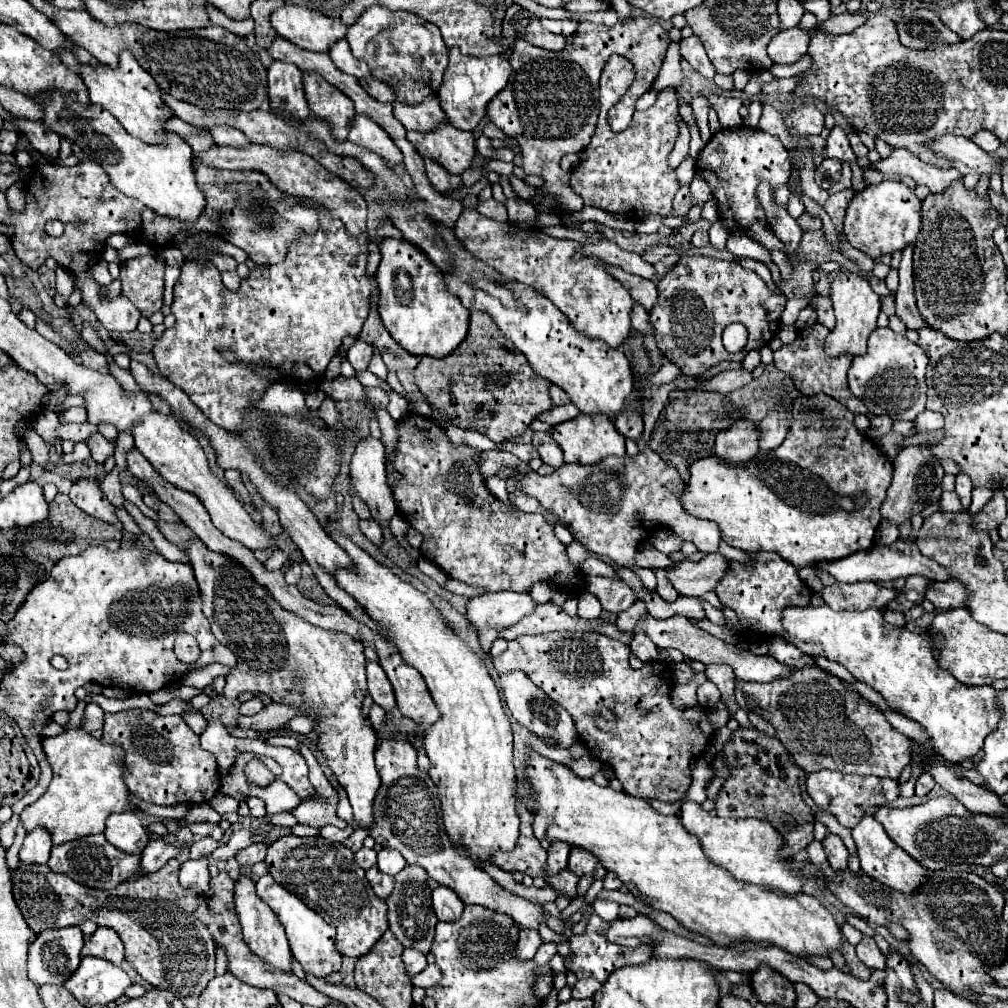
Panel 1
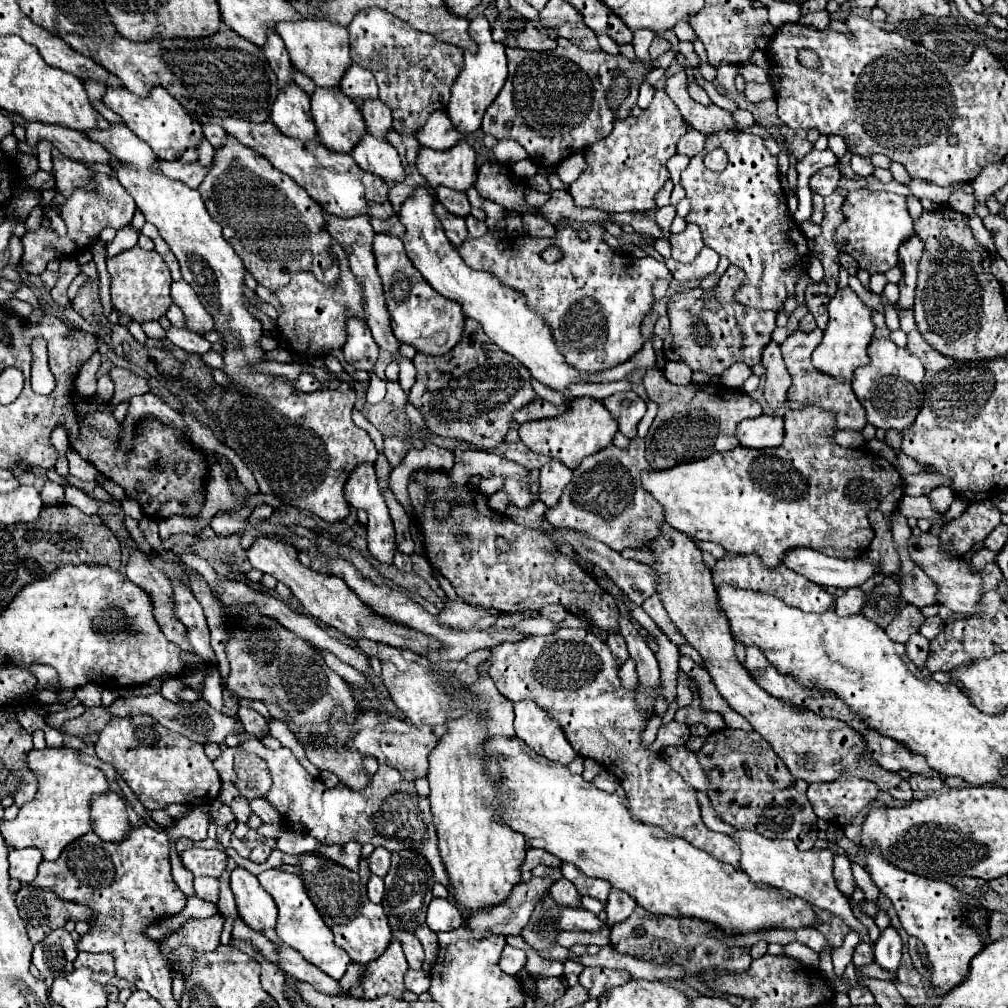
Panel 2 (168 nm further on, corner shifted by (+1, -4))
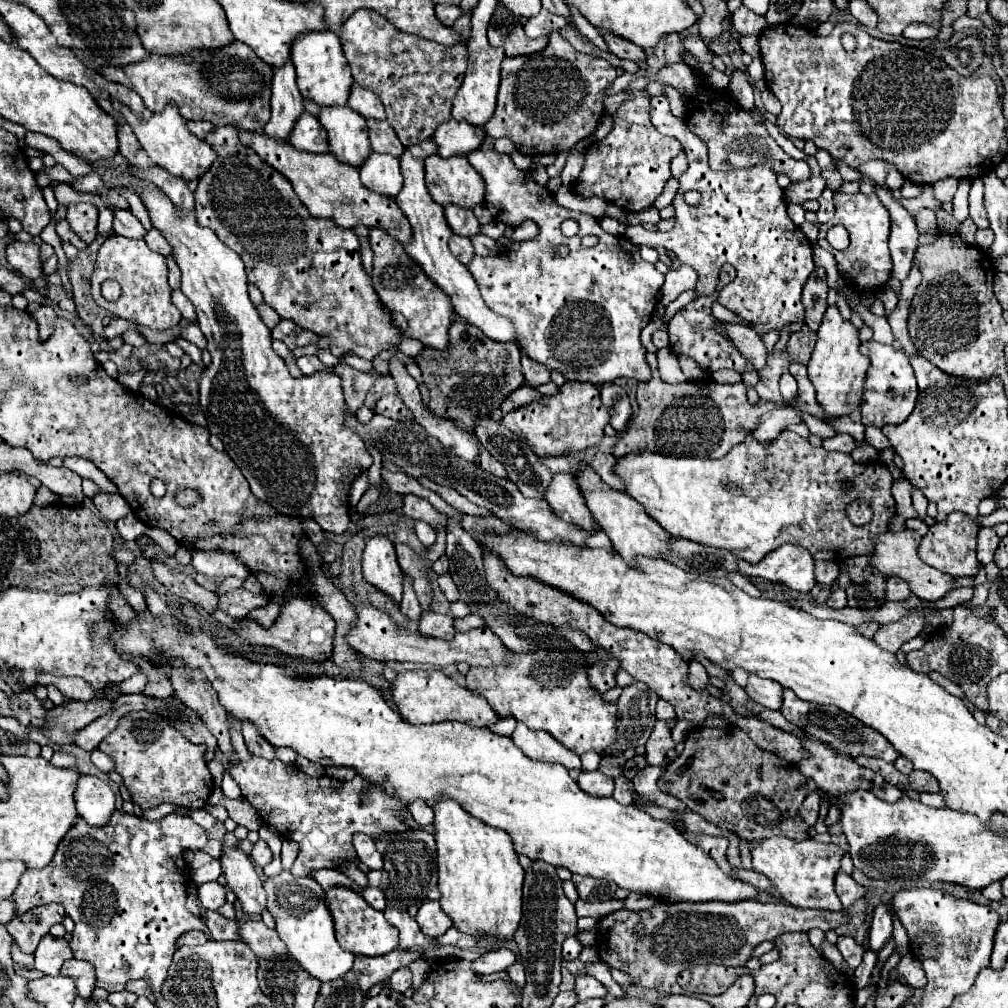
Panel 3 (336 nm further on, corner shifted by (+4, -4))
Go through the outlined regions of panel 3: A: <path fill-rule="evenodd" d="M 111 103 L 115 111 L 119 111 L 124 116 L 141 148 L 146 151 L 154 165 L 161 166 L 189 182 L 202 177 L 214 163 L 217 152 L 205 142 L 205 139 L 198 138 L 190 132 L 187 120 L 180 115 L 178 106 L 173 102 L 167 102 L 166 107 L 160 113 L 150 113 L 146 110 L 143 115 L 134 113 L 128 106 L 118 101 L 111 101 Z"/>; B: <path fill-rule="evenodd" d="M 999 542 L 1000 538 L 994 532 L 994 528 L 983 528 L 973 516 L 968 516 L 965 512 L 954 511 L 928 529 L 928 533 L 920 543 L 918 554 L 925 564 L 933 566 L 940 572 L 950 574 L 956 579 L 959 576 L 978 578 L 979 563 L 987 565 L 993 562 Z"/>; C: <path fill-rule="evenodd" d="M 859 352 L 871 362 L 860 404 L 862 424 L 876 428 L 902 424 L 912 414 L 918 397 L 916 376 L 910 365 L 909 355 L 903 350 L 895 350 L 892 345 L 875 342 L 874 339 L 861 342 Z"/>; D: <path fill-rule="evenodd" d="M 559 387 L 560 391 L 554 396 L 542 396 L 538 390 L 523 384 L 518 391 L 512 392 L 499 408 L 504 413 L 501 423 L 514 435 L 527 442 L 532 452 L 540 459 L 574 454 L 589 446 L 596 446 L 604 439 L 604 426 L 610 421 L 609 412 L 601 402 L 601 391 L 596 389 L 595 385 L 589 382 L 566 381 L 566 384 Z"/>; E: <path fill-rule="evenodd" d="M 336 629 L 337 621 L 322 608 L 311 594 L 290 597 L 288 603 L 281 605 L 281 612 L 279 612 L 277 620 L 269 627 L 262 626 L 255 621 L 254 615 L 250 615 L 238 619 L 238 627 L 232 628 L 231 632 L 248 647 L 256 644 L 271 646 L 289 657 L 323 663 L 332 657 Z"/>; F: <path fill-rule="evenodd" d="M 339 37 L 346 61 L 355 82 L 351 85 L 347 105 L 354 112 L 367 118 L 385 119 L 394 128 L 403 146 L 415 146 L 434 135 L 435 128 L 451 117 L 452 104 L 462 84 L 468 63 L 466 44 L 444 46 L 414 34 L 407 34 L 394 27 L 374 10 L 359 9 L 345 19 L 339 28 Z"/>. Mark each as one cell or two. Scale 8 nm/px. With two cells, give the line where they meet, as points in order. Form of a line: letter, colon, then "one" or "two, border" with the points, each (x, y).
A: one
B: two, border (981, 527), (976, 536), (976, 559), (979, 562)
C: one
D: two, border (543, 397), (523, 407), (504, 414)
E: one
F: two, border (355, 81), (368, 86), (374, 92), (384, 109), (385, 118)

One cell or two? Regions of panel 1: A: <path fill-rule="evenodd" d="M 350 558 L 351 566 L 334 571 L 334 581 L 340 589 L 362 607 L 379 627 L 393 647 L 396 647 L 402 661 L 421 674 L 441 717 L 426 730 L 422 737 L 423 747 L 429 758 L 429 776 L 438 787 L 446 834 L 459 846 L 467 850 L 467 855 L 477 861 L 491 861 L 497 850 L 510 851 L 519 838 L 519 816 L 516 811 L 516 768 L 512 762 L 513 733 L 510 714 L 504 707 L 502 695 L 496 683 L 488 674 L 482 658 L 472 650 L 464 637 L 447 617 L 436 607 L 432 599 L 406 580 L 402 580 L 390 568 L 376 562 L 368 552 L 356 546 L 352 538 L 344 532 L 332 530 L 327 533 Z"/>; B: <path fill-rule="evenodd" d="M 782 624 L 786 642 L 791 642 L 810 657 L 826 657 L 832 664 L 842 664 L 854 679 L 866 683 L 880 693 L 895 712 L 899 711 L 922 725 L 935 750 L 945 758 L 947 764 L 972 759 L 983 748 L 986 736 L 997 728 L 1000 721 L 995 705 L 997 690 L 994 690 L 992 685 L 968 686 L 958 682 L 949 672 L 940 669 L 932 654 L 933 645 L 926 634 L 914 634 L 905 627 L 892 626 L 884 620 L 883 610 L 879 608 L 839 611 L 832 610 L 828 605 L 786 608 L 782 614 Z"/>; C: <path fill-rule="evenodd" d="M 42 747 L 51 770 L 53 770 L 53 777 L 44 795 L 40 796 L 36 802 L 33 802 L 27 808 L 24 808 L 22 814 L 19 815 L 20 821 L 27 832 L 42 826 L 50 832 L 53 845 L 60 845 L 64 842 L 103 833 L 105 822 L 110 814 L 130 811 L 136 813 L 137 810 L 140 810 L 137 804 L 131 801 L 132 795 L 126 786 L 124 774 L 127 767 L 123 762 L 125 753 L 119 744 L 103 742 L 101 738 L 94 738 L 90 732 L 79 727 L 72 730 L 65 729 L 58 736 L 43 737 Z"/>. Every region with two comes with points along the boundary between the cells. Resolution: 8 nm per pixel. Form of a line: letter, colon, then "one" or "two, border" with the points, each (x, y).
A: one
B: one
C: one

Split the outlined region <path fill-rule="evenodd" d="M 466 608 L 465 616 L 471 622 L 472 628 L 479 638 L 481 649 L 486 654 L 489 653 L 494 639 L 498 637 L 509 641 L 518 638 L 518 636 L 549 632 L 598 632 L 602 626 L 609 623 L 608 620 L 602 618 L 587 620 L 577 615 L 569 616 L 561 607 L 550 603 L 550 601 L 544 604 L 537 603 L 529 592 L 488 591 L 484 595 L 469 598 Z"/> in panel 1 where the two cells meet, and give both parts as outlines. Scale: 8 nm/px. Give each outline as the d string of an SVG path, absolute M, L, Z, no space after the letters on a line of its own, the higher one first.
M488 591L484 595L468 599L465 616L467 616L467 620L471 622L472 628L477 633L482 651L488 654L494 639L498 638L504 629L518 623L524 616L530 616L531 613L535 612L538 605L539 603L534 601L529 592Z
M549 601L539 604L530 616L524 616L518 623L504 629L499 637L509 641L518 636L549 632L598 632L602 626L606 626L608 623L608 620L602 618L587 620L577 615L569 616L561 607Z

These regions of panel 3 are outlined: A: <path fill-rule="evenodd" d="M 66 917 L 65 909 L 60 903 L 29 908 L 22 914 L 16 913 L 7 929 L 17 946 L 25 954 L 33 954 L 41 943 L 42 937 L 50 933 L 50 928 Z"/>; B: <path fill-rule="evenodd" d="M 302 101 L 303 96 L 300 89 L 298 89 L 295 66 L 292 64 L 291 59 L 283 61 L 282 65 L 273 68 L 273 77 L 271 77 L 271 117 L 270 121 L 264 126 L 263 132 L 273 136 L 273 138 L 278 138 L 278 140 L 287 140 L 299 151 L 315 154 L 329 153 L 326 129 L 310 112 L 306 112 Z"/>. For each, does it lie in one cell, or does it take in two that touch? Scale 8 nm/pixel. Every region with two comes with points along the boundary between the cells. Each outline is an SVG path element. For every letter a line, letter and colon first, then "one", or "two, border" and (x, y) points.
A: one
B: two, border (304, 110), (295, 119), (293, 126), (286, 136), (287, 139)

